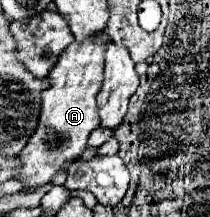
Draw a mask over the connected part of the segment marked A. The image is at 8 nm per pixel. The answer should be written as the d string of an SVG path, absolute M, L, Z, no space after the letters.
M76 40L64 50L64 56L56 62L56 68L48 74L50 88L42 92L40 124L22 152L22 168L16 176L26 182L26 190L48 184L56 172L74 162L84 150L92 130L100 126L96 96L102 88L104 68L104 40L88 40L88 44L76 44Z

